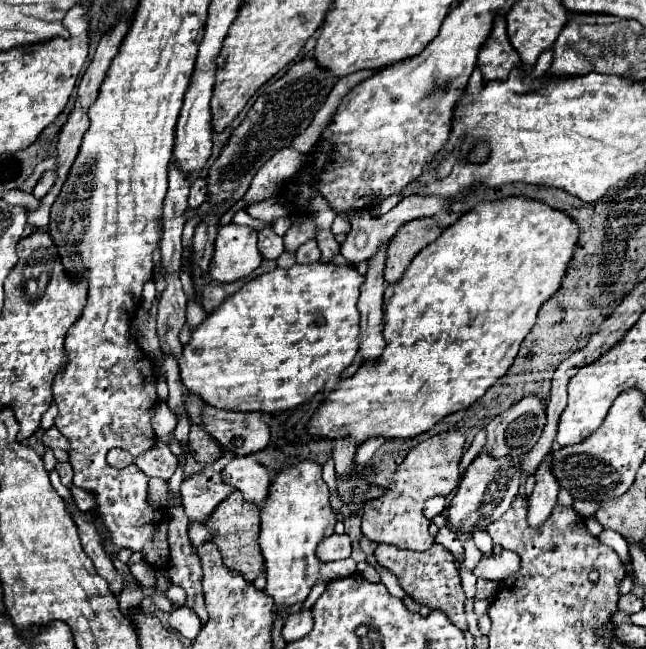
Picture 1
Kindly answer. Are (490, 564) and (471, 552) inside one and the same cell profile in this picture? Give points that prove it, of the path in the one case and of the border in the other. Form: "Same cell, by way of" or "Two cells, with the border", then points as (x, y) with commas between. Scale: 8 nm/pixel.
Two cells, with the border (472, 571), (479, 564), (479, 561), (481, 560), (481, 557), (483, 557), (484, 554)

